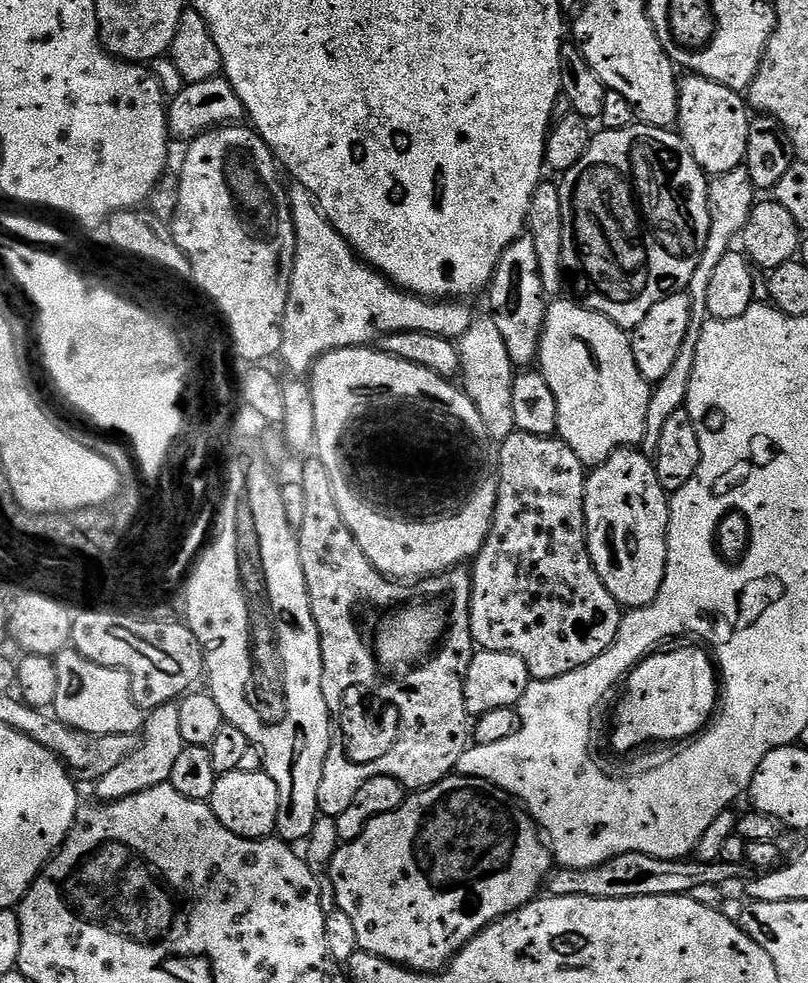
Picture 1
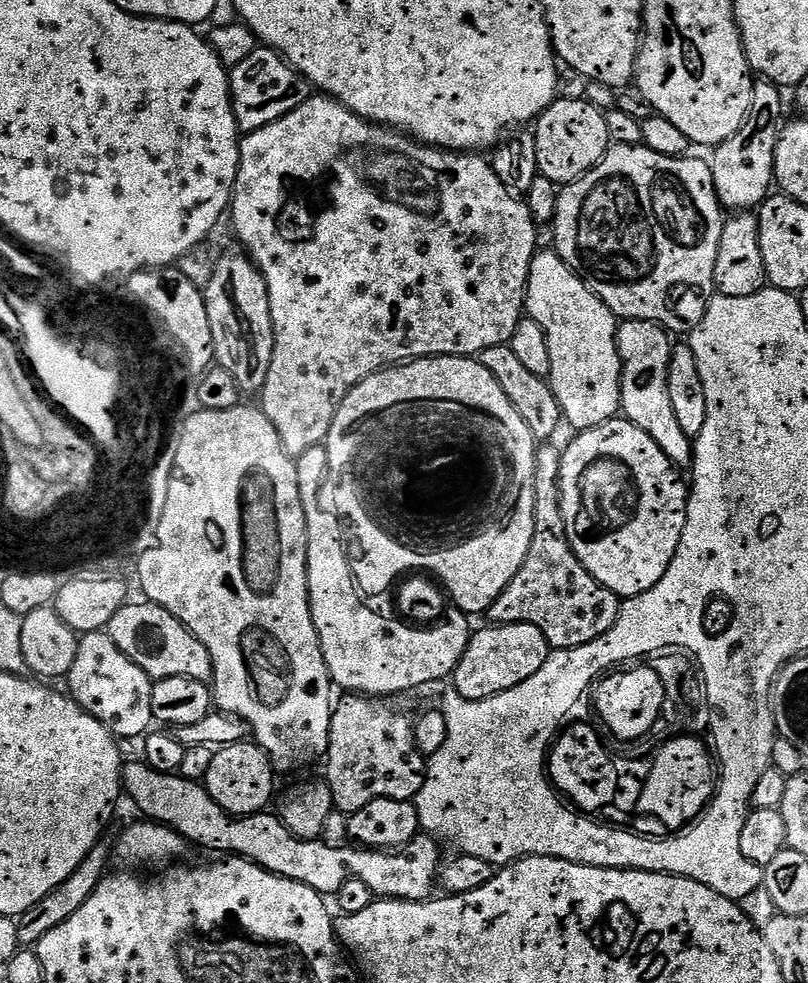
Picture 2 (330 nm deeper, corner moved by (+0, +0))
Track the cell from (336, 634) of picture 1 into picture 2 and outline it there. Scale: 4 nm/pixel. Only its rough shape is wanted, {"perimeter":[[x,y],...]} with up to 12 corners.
{"perimeter":[[384,698],[335,705],[335,811],[415,801],[426,779],[413,717]]}

